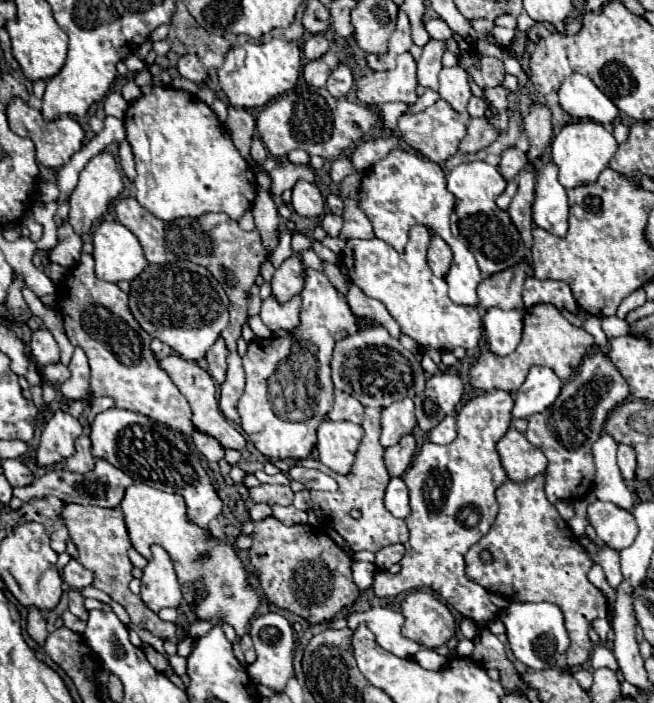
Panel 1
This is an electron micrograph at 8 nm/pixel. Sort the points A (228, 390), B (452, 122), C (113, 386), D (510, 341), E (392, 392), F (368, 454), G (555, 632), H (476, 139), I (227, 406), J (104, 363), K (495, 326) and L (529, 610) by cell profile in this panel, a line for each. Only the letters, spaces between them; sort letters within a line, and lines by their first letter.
A I
B
C J
D K
E
F
G L
H

